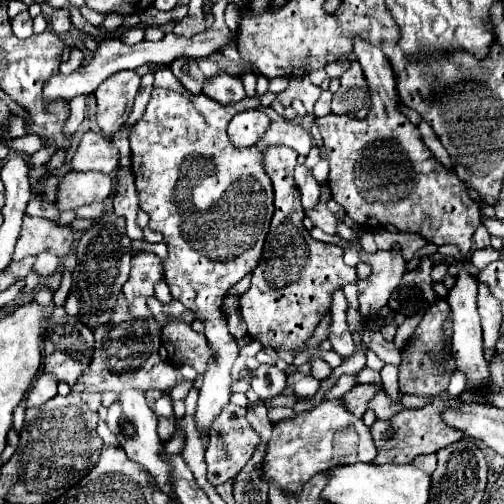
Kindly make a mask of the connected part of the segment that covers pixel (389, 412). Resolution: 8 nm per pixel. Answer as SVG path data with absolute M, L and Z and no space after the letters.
M376 393L376 395L368 401L368 407L376 413L376 417L378 417L378 419L390 419L394 413L402 411L400 401L398 401L396 405L394 405L394 403L390 403L390 399L388 399L384 393Z

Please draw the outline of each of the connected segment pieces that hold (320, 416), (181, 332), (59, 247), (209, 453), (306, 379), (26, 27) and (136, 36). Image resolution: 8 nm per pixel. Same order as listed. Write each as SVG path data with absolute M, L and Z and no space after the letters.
M322 401L308 413L294 419L284 419L274 425L268 449L264 455L264 479L274 483L284 493L300 493L304 483L316 473L324 473L334 465L344 463L372 463L376 459L376 445L370 429L362 419L356 419L340 401Z
M156 299L148 301L148 307L156 321L160 321L162 327L162 343L170 355L172 361L182 365L192 365L200 375L206 373L214 353L202 333L192 331L190 325L184 325L184 321L176 321L170 317L164 317L162 303Z
M24 217L14 261L20 261L28 255L40 255L44 251L48 251L56 257L64 257L72 249L72 241L74 241L74 237L72 237L70 227L58 227L52 221Z
M228 403L224 411L216 417L216 421L210 427L210 447L206 449L206 477L210 485L220 485L238 475L238 471L244 467L248 457L252 457L254 449L260 445L260 435L248 425L246 421L246 409Z
M292 373L288 375L288 385L294 389L296 395L300 397L314 397L320 389L320 381L312 375L302 375L302 373Z
M24 11L12 19L12 31L20 39L32 35L32 17L28 15L28 11Z
M132 27L132 29L126 29L122 35L120 35L120 41L126 43L126 45L136 45L144 39L144 29L140 27Z

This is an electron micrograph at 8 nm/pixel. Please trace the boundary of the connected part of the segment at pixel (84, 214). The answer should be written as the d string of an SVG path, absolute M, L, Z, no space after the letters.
M94 202L76 209L76 218L98 219L106 211L105 202Z

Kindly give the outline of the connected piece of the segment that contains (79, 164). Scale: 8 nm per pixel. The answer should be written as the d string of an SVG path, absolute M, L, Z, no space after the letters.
M88 131L82 135L78 147L74 149L72 169L112 173L118 167L118 161L120 161L118 149L100 133Z

